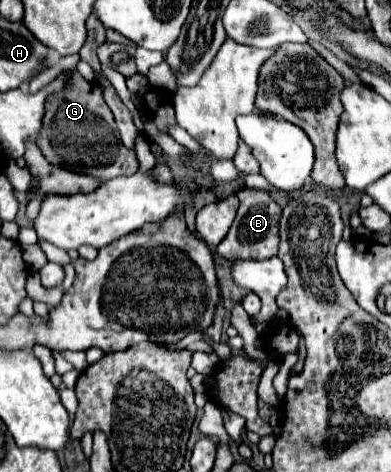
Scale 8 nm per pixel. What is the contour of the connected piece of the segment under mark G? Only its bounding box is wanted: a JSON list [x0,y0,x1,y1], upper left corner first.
[37,71,139,181]

